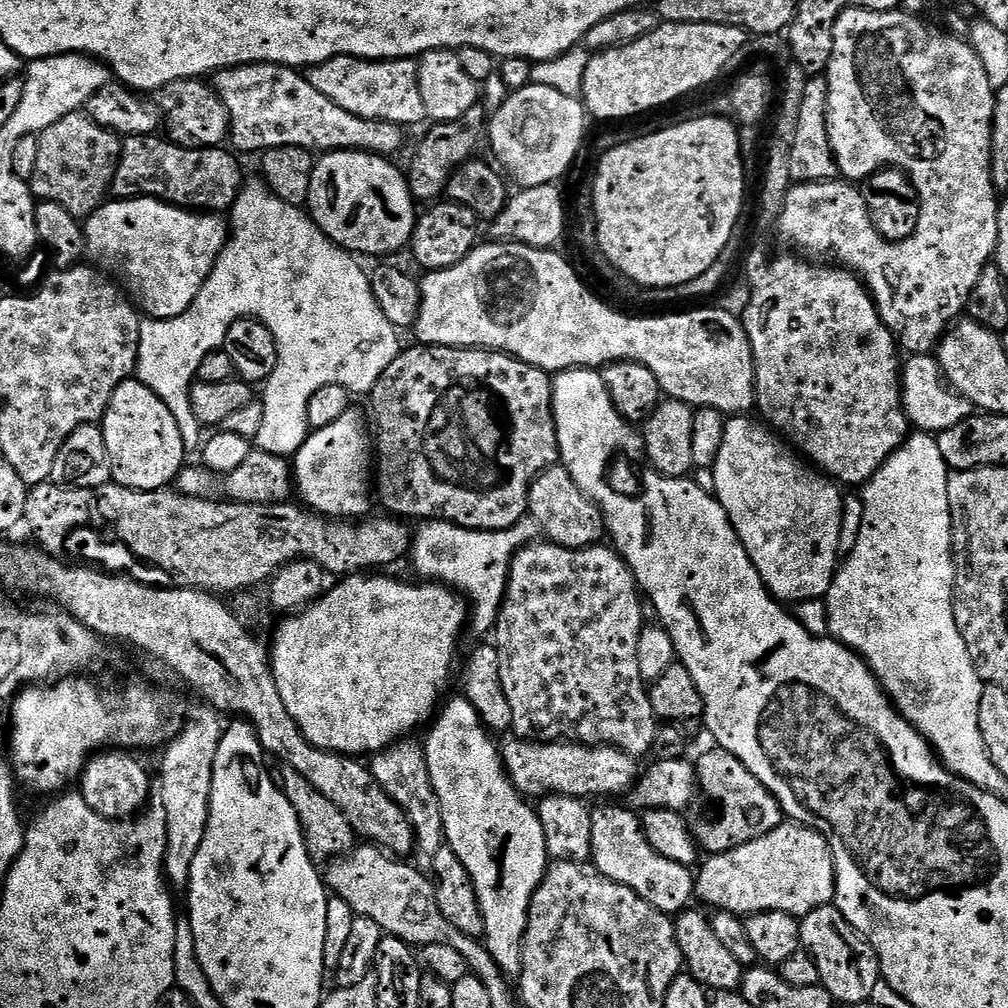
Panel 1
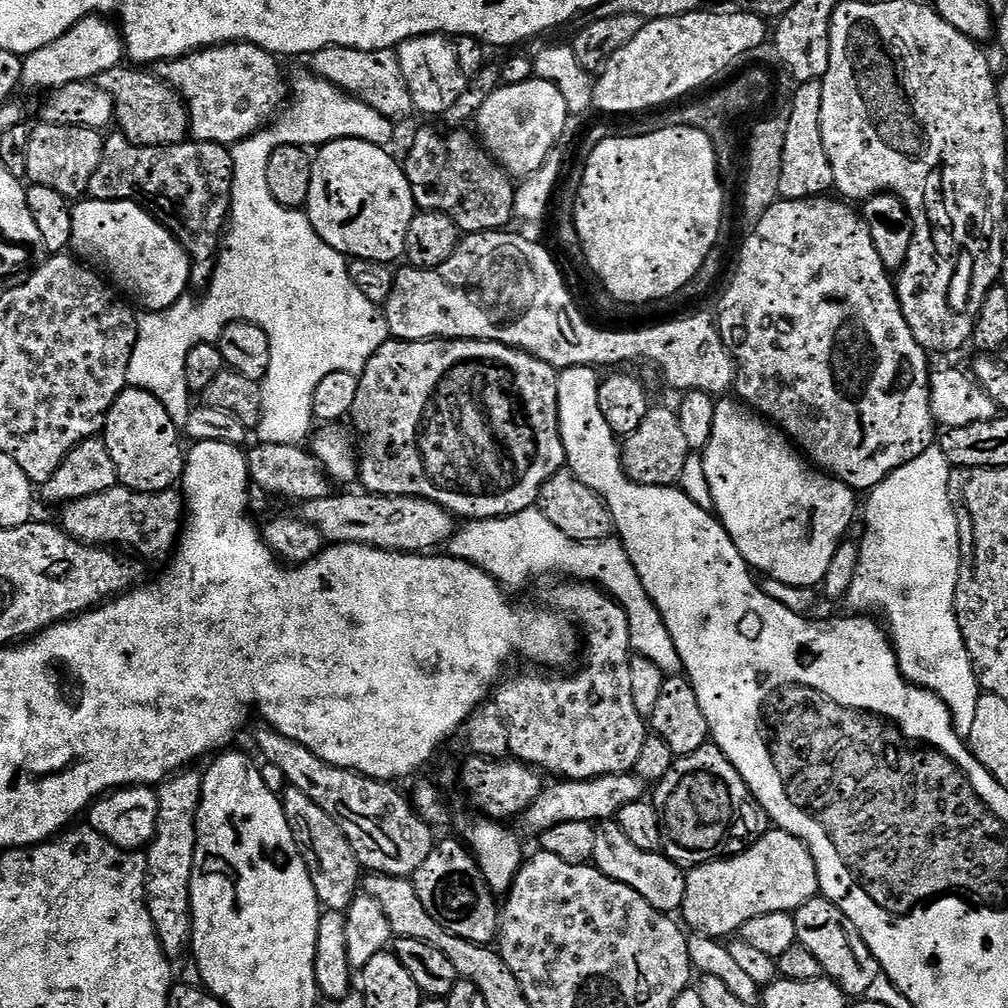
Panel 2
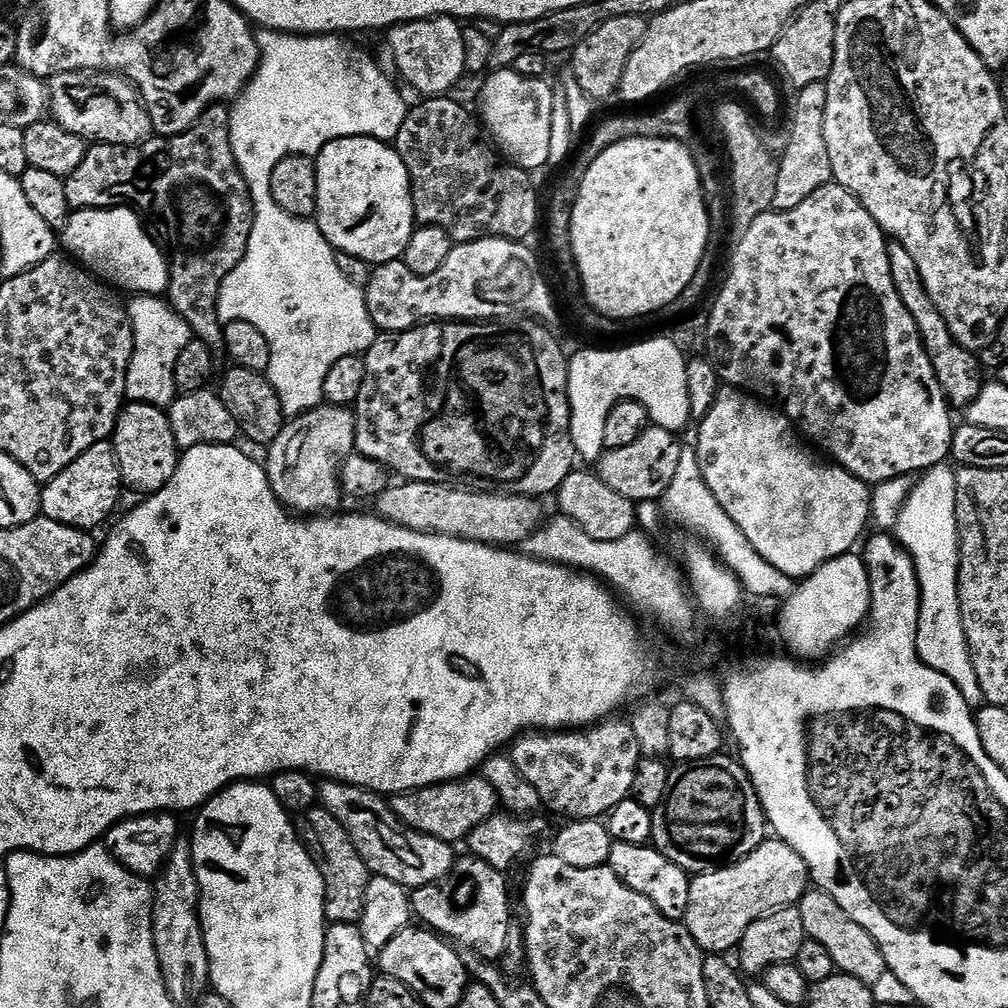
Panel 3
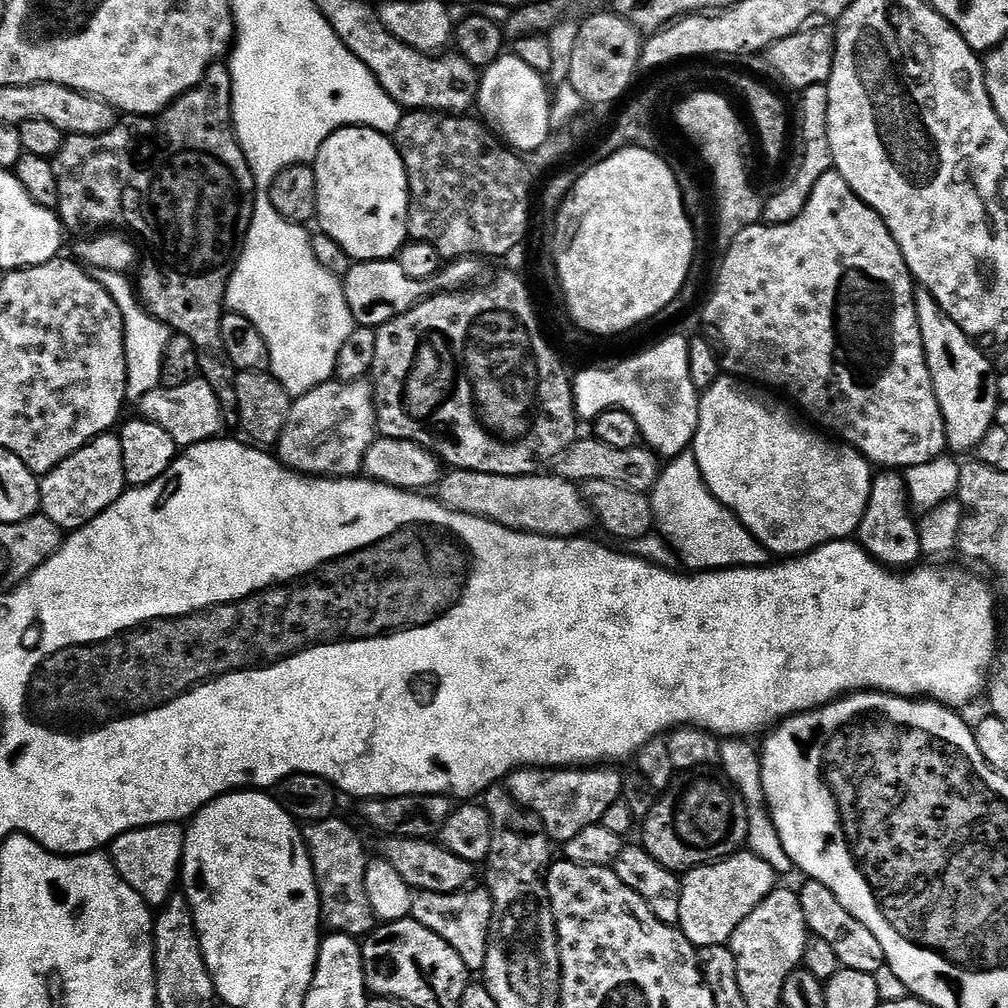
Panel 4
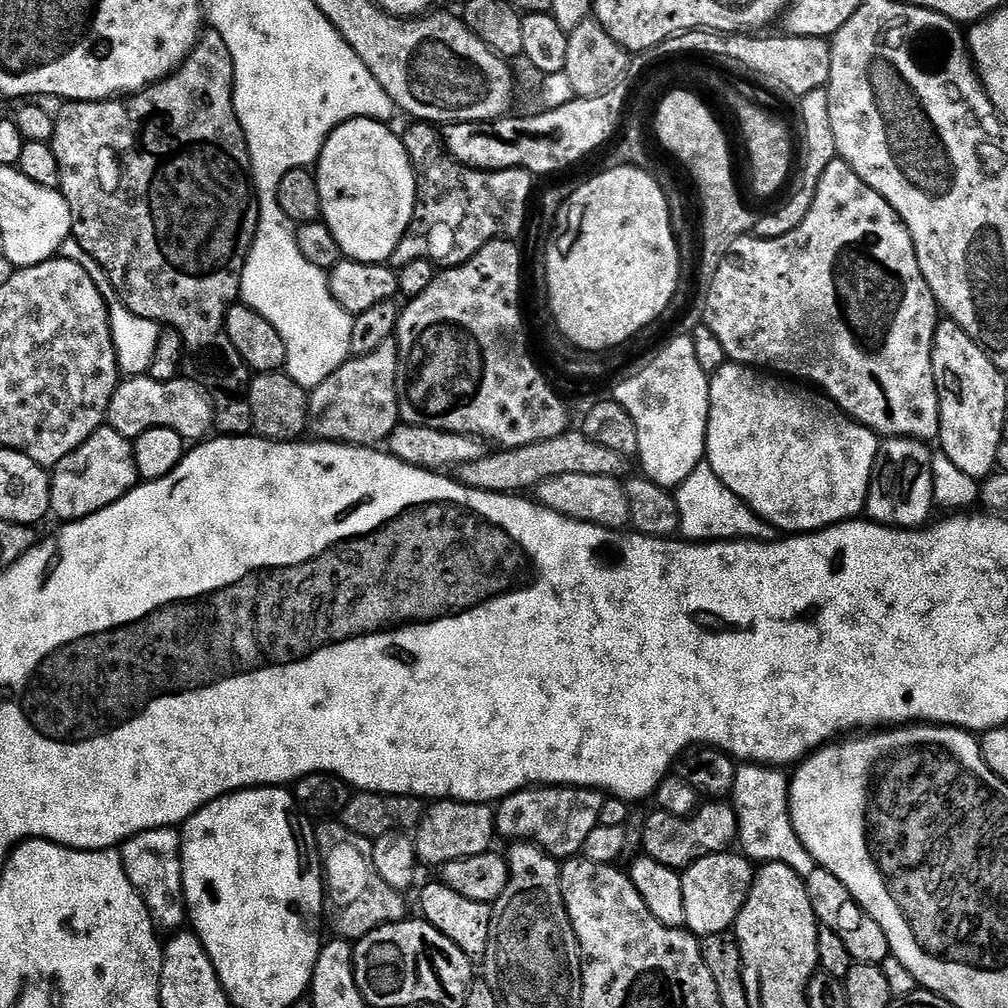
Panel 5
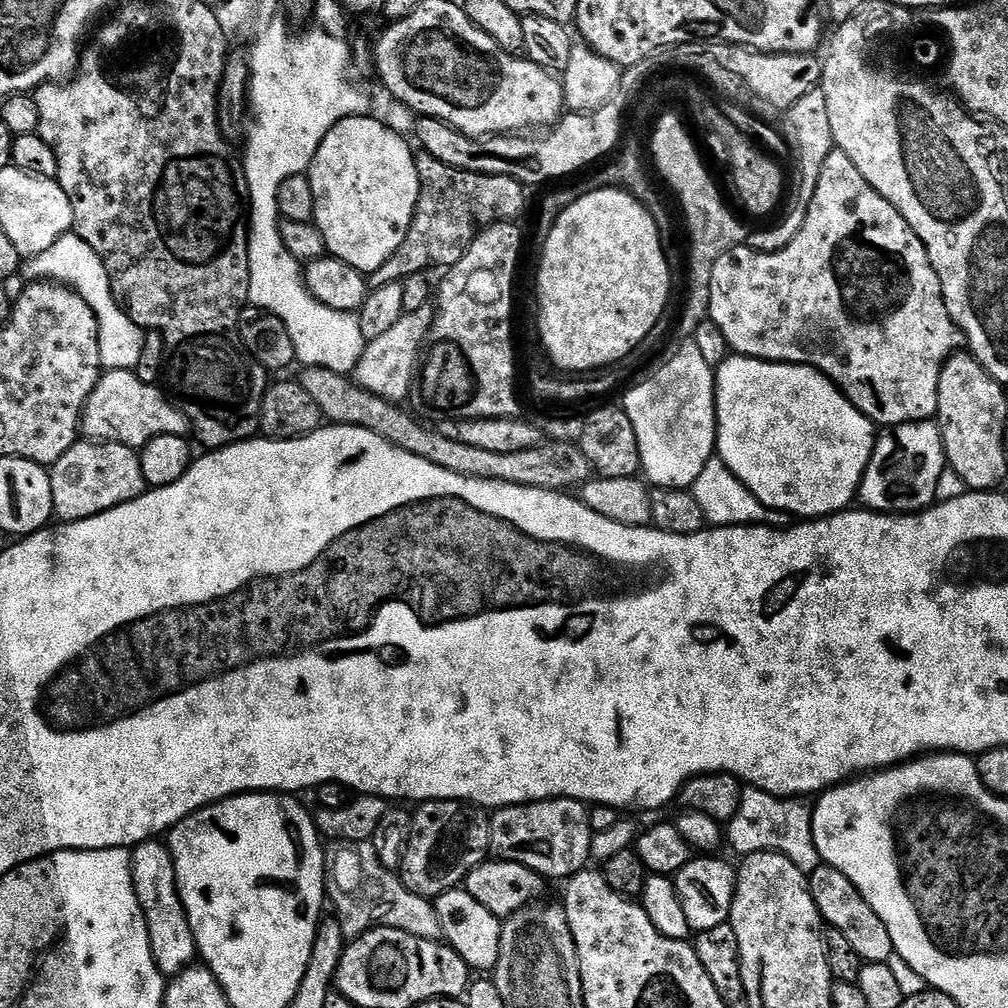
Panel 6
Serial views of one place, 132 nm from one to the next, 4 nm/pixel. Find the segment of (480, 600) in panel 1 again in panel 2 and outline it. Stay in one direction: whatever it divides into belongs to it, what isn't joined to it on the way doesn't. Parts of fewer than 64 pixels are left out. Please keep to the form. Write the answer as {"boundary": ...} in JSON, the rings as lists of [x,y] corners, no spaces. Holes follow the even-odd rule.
{"boundary":[[[533,506],[513,516],[467,521],[452,537],[450,552],[490,574],[505,590],[524,588],[535,576],[544,576],[547,572],[552,578],[567,578],[604,589],[626,610],[632,652],[654,662],[665,674],[684,672],[678,646],[674,646],[674,638],[670,638],[670,630],[666,630],[658,606],[654,606],[650,594],[646,594],[646,586],[642,586],[642,578],[638,578],[638,570],[634,562],[630,562],[630,554],[626,554],[620,539],[575,540],[570,534],[562,534],[543,510]]]}

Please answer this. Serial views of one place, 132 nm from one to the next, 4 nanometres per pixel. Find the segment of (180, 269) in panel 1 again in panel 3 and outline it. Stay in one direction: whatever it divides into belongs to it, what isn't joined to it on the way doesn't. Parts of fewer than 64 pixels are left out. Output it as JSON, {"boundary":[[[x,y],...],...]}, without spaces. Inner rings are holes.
{"boundary":[[[128,206],[118,208],[81,208],[69,215],[63,232],[59,233],[58,240],[62,248],[65,248],[63,251],[73,261],[79,262],[93,276],[99,278],[113,289],[119,290],[121,293],[128,292],[127,294],[163,297],[168,290],[168,257],[165,249],[157,243],[146,224],[146,229],[144,229],[143,223],[145,224],[145,221]]]}

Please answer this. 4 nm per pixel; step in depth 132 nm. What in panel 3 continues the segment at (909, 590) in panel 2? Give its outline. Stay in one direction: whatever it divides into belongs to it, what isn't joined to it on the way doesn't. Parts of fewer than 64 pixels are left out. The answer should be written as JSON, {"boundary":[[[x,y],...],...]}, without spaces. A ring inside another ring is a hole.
{"boundary":[[[947,463],[938,464],[934,468],[928,469],[913,483],[912,492],[906,498],[906,502],[902,506],[902,510],[898,514],[898,522],[894,529],[894,535],[899,540],[900,545],[908,551],[912,556],[912,562],[916,567],[916,578],[920,583],[920,620],[916,623],[916,653],[920,655],[920,661],[928,668],[938,670],[942,674],[946,674],[946,678],[950,678],[950,682],[954,682],[954,686],[958,686],[958,690],[962,694],[962,698],[966,698],[969,706],[980,706],[985,703],[982,694],[982,686],[978,686],[978,674],[974,674],[974,666],[972,665],[972,655],[968,649],[966,642],[966,634],[962,626],[962,614],[960,613],[960,599],[958,598],[958,574],[960,573],[960,535],[958,534],[958,526],[956,525],[956,474],[955,471]]]}

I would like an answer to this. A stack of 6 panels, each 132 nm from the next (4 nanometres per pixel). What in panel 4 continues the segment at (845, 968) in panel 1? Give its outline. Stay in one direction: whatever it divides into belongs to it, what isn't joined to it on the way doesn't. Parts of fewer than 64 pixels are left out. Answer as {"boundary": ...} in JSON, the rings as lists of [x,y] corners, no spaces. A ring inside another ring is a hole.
{"boundary":[[[811,878],[803,882],[805,884],[799,885],[798,891],[802,902],[802,914],[806,914],[809,933],[824,939],[834,949],[834,954],[838,954],[843,967],[875,974],[886,964],[878,938],[874,938],[874,934],[870,934],[870,930],[866,930],[866,926],[862,926],[862,922],[858,922],[858,918],[854,918],[854,914],[850,914],[850,910],[846,910],[846,906],[842,906],[838,898],[834,898],[832,891],[822,886],[822,882]]]}

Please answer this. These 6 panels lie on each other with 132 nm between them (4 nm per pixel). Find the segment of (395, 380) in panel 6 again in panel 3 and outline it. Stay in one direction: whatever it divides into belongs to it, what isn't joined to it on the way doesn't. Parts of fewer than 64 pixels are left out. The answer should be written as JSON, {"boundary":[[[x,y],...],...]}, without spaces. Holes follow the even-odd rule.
{"boundary":[[[321,403],[318,408],[311,408],[301,416],[291,417],[285,423],[284,429],[274,438],[272,444],[267,445],[268,460],[266,471],[268,481],[274,494],[280,499],[281,504],[293,514],[304,518],[315,518],[321,514],[332,514],[342,501],[340,487],[340,467],[344,459],[356,451],[356,418],[353,409],[339,404]]]}

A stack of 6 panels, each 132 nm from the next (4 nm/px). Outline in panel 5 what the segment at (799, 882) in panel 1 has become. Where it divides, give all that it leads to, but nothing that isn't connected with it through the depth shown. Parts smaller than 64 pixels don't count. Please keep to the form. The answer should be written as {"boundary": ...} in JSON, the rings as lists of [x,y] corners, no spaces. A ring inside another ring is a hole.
{"boundary":[[[732,850],[707,856],[683,869],[680,877],[684,907],[683,927],[697,938],[727,933],[735,925],[748,891],[752,889],[753,875],[753,861]]]}

